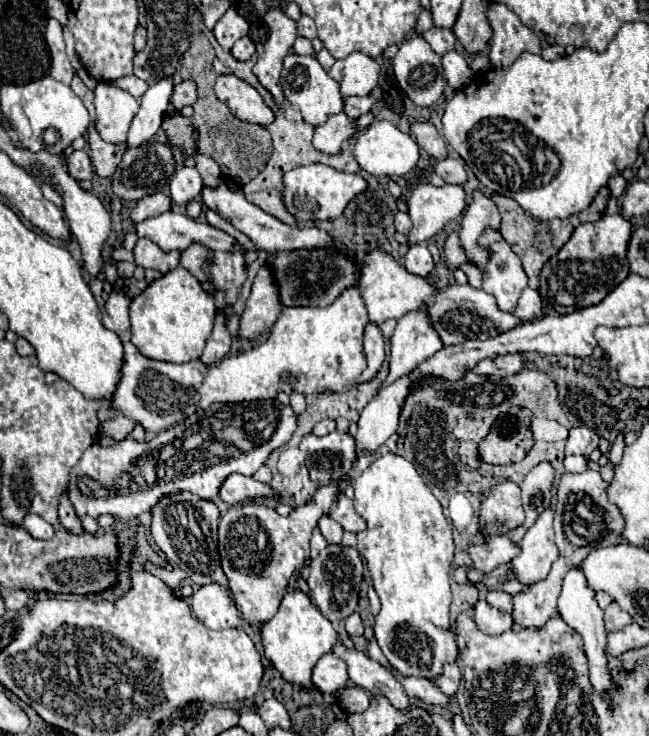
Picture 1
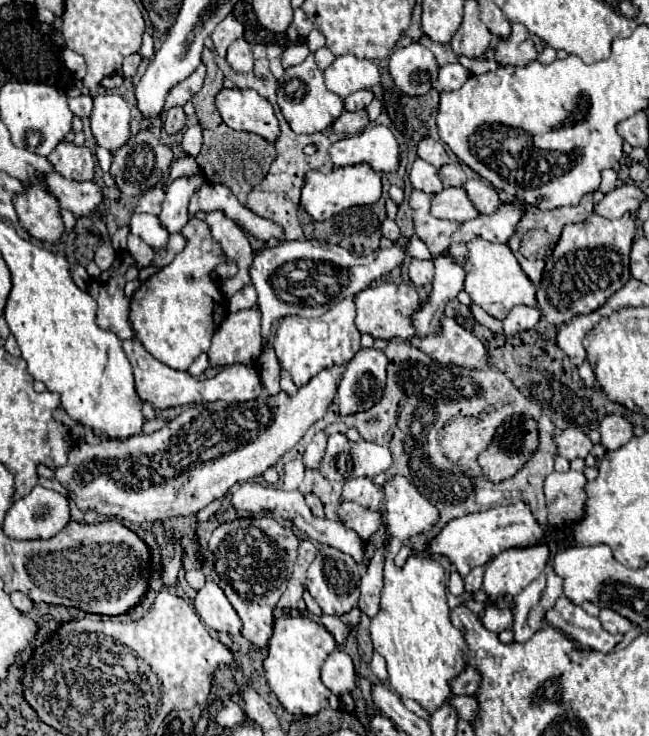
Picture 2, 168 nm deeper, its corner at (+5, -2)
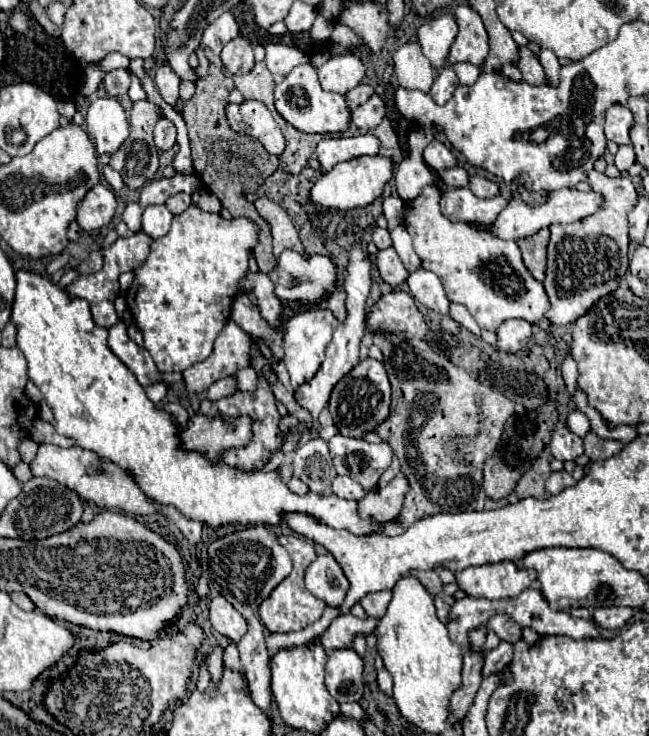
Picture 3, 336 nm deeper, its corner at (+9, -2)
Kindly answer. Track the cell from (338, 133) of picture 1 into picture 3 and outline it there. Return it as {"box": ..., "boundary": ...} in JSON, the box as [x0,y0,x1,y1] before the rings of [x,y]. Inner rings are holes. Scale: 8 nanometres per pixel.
{"box":[351,95,385,131],"boundary":[[[373,95],[367,103],[359,105],[351,113],[351,123],[363,131],[371,131],[383,121],[383,117],[385,117],[385,103],[379,95]]]}

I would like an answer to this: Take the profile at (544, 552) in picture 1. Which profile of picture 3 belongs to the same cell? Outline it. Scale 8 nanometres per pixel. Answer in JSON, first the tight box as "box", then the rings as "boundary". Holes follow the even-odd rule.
{"box":[455,561,535,601],"boundary":[[[503,561],[495,565],[467,567],[455,573],[455,579],[465,595],[495,601],[517,597],[535,581],[535,571],[519,569],[513,561]]]}

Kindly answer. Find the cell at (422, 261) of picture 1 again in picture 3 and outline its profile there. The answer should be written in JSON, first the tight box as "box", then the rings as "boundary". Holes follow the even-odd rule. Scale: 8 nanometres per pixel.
{"box":[407,267,449,315],"boundary":[[[419,267],[415,273],[409,275],[407,285],[409,285],[409,291],[415,297],[415,301],[419,301],[421,305],[425,305],[431,311],[443,313],[443,315],[449,313],[447,293],[441,285],[441,279],[435,273]]]}

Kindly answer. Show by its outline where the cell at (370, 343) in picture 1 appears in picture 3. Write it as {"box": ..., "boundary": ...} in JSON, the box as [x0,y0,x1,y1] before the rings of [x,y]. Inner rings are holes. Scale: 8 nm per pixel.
{"box":[329,357,391,439],"boundary":[[[371,357],[355,365],[351,373],[333,387],[329,399],[329,411],[333,415],[335,427],[339,429],[341,435],[355,439],[375,431],[389,417],[389,405],[391,405],[391,383],[387,371],[383,363]]]}

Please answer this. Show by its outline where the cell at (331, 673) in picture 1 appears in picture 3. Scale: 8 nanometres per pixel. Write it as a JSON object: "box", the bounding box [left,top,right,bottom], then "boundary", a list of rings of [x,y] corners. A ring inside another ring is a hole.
{"box":[325,649,363,703],"boundary":[[[355,649],[333,651],[325,667],[325,685],[337,703],[361,701],[363,697],[363,659]]]}

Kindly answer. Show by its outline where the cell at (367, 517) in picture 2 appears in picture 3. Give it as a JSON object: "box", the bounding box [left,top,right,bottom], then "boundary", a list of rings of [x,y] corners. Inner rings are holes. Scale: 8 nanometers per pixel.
{"box":[359,471,409,523],"boundary":[[[399,471],[385,487],[367,493],[359,501],[359,513],[367,517],[375,517],[379,519],[379,523],[393,521],[397,519],[407,493],[409,493],[409,481]]]}

